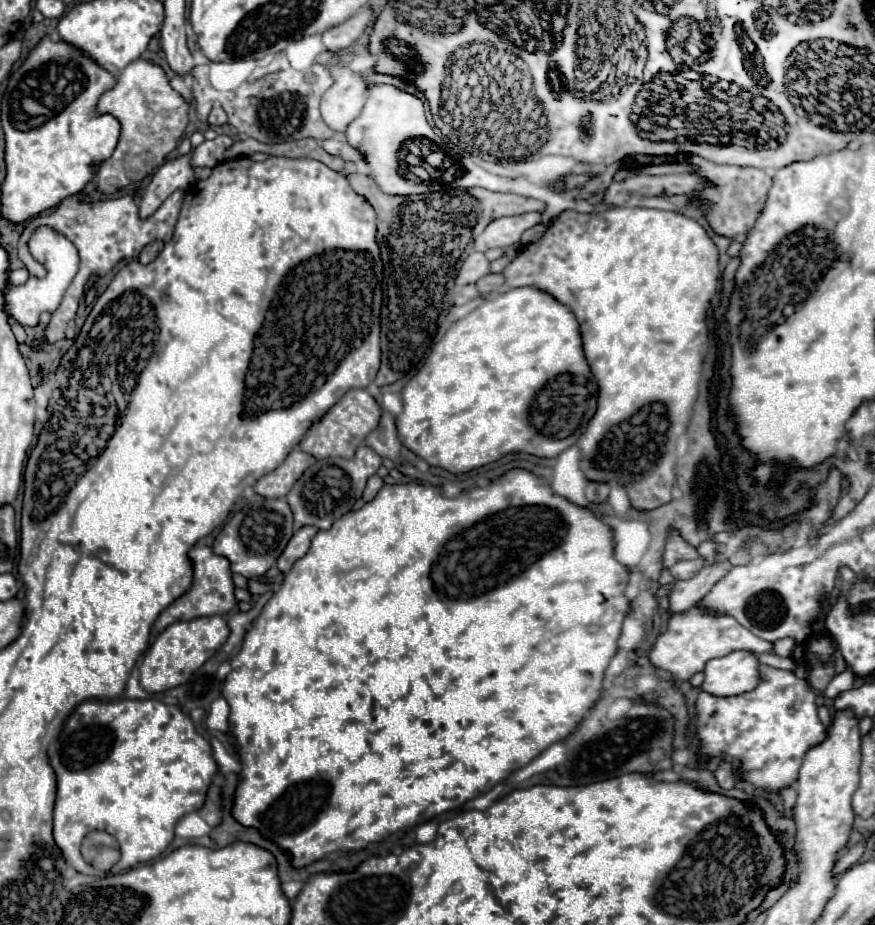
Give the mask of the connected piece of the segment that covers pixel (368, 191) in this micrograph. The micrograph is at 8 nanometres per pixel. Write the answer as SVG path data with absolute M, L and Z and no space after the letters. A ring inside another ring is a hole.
M351 173L347 175L349 185L357 195L363 195L369 205L377 213L377 245L381 249L381 261L383 261L383 307L381 307L381 369L375 377L377 385L389 385L395 383L397 379L405 377L407 373L415 371L431 347L435 345L437 337L441 337L441 329L445 323L445 311L451 307L447 301L447 293L453 287L453 279L457 271L461 269L461 263L471 251L463 251L465 247L461 245L461 237L467 233L471 239L475 239L477 229L479 233L497 217L507 217L507 215L523 215L523 213L543 213L545 203L513 193L493 193L481 187L471 187L469 191L435 191L435 193L425 193L425 195L409 195L409 197L393 197L385 195L379 191L375 181L367 175L357 175ZM473 197L477 199L477 223L473 227Z

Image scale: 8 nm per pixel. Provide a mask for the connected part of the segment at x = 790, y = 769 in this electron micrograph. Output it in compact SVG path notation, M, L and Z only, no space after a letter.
M761 665L761 681L749 693L735 695L735 697L713 697L701 691L695 707L695 729L699 739L699 747L697 747L699 757L713 759L725 755L737 759L739 777L751 783L753 787L769 793L781 793L783 789L791 787L797 781L797 771L801 769L801 759L805 757L805 751L821 743L827 731L825 725L819 721L815 693L809 687L809 683L805 679L795 677L795 673L791 671L781 671L767 665Z

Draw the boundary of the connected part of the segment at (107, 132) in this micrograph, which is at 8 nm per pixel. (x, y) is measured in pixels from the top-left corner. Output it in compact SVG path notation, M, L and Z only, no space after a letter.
M45 37L29 53L29 57L23 61L23 65L9 77L9 83L7 83L3 101L1 101L1 121L3 121L3 131L5 131L5 165L7 165L7 175L5 175L5 181L1 183L1 215L7 221L11 221L15 225L17 223L25 223L25 221L37 217L39 213L43 213L43 211L47 211L51 207L57 207L57 203L61 203L61 199L79 193L93 179L93 171L91 171L93 163L101 163L107 157L111 157L111 153L113 153L113 149L117 145L117 137L119 137L119 129L121 127L119 127L119 121L115 117L111 117L111 115L97 115L95 107L97 107L97 99L101 97L101 93L105 93L113 85L115 85L113 75L109 75L105 69L95 65L91 59L87 59L79 49L75 49L75 47L71 47L71 45L63 43L63 41L53 43L49 37Z

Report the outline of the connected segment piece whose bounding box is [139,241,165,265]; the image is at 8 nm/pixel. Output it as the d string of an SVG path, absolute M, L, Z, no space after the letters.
M155 241L155 243L149 243L143 251L141 251L141 255L139 255L139 261L143 263L143 265L147 265L147 263L151 263L161 251L163 251L163 247L165 247L165 243L163 241Z

